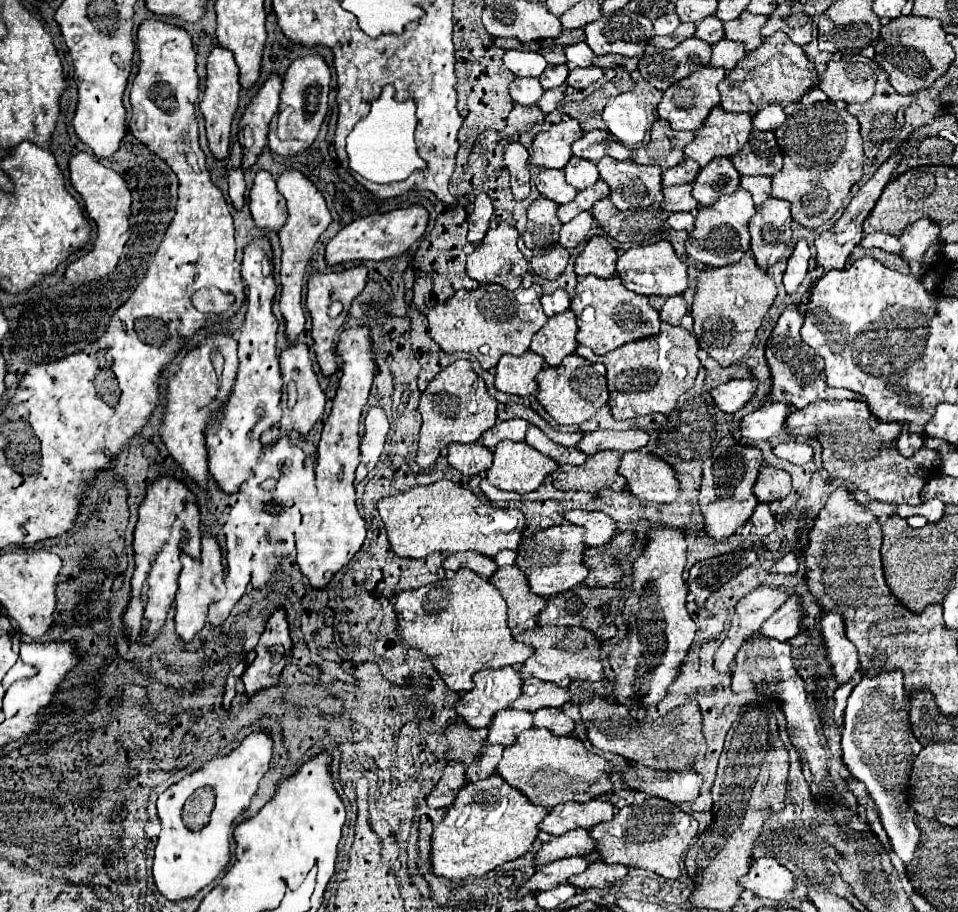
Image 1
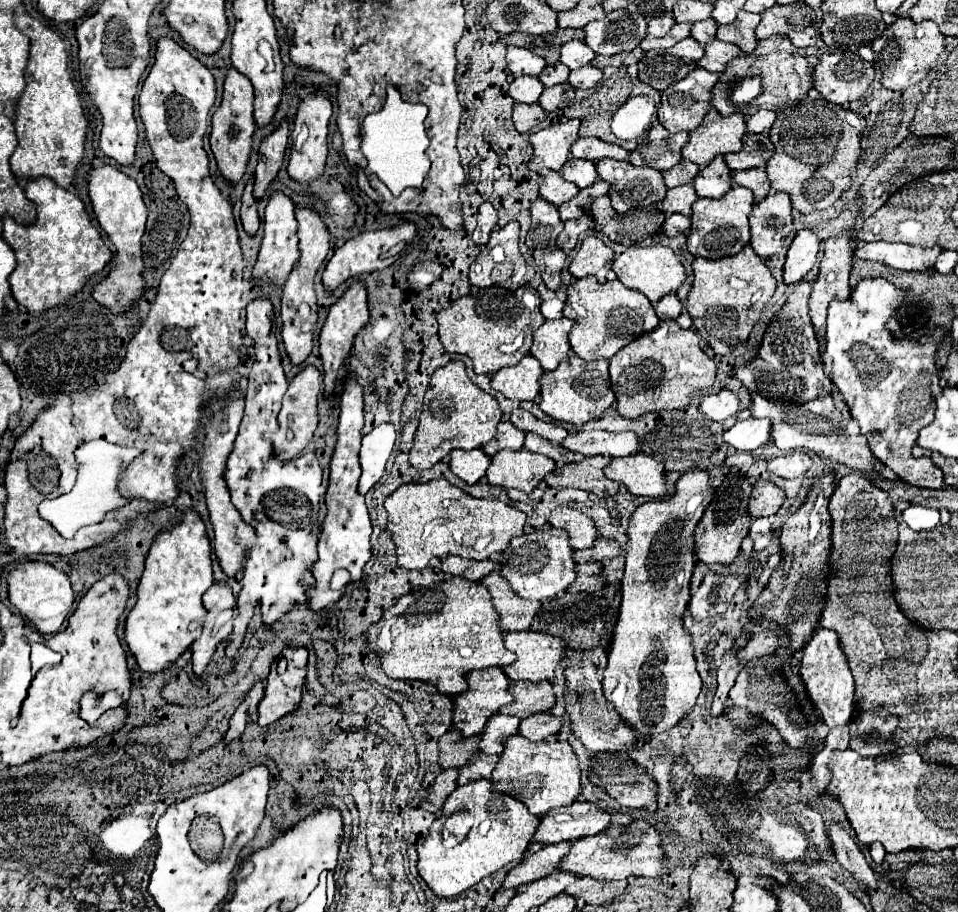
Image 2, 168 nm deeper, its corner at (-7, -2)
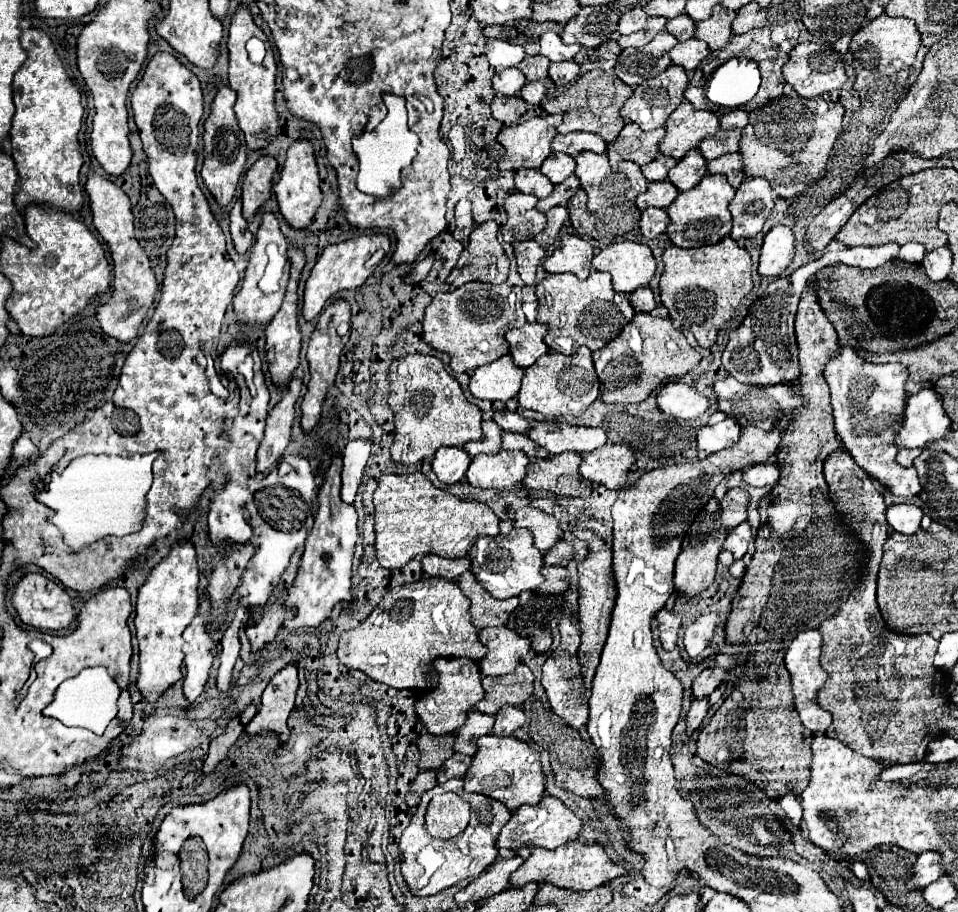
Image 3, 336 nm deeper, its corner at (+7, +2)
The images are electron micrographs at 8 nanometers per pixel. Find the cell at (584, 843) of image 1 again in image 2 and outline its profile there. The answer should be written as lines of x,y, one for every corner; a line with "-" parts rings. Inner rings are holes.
556,843
556,845
546,845
538,853
532,853
524,857
502,881
502,889
516,889
528,883
534,883
542,879
544,875
550,875
554,867
558,867
558,859
566,855
570,849
570,843

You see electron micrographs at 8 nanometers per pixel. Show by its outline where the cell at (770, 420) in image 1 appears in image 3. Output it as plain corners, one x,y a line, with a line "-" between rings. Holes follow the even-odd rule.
728,417
726,421
722,423
716,423
716,425
704,425
698,429
698,449
704,451
706,455
712,455
712,453
718,453
726,447
730,447
732,443
736,443
740,439
740,423
738,419
732,419

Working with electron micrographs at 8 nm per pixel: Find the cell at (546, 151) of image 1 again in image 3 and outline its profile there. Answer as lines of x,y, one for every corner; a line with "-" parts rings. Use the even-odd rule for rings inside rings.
540,115
520,125
504,127
498,141
506,149
506,157
500,161
500,169
520,169
520,167
540,167
544,159
552,153
552,139
556,127
562,123
562,115

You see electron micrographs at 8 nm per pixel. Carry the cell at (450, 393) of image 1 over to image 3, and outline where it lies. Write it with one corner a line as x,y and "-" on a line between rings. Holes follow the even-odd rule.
406,355
390,365
392,393
388,405
394,411
396,431
390,449
396,463
414,465
432,457
438,447
462,447
482,437
482,411
466,401
460,383
446,371
442,359
430,355

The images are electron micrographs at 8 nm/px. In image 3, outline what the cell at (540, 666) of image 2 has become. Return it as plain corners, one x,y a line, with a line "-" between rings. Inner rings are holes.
508,627
482,629
478,639
488,647
488,655
480,661
480,671
488,677
512,673
522,663
522,657
530,653
530,639

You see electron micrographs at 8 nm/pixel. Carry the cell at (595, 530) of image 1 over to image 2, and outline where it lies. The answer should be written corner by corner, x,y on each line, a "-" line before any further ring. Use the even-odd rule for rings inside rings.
556,507
550,517
548,523
556,529
566,529
568,537
570,537
570,547
576,549
588,549
590,545
594,545
598,533
596,533
596,525
594,521
590,521
590,517
586,517
584,513
570,509
570,507

